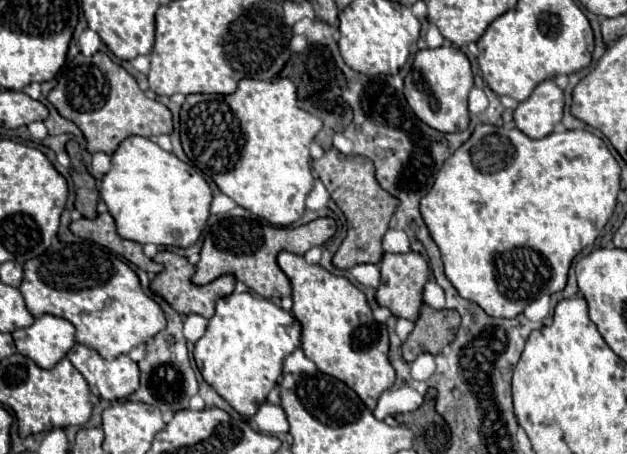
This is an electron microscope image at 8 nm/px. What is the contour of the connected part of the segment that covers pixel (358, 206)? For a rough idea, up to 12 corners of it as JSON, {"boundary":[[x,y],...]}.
{"boundary":[[328,149],[312,161],[346,215],[332,265],[378,263],[398,205],[366,157]]}

